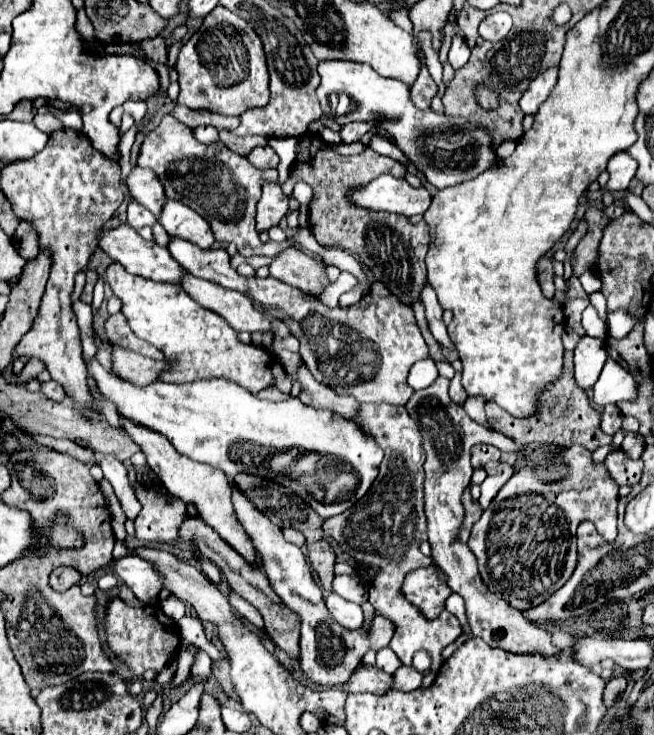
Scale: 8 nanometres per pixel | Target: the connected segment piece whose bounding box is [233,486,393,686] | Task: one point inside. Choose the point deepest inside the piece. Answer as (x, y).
(329, 653)

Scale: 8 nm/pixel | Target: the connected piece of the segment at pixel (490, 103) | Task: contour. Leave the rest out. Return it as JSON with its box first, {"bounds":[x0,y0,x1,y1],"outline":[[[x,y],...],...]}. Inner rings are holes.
{"bounds":[477,86,497,108],"outline":[[[479,86],[477,88],[477,102],[483,106],[483,108],[495,108],[497,106],[497,96],[485,88],[485,86]]]}

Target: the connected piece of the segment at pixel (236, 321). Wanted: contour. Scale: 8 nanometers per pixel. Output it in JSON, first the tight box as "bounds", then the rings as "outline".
{"bounds":[179,272,271,332],"outline":[[[185,272],[185,278],[181,278],[179,284],[195,302],[215,310],[237,332],[271,332],[271,322],[253,308],[245,294],[237,290],[225,290],[223,286],[205,282],[189,272]]]}

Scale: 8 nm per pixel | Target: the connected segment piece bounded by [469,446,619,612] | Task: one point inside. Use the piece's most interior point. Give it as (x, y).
(524, 542)

